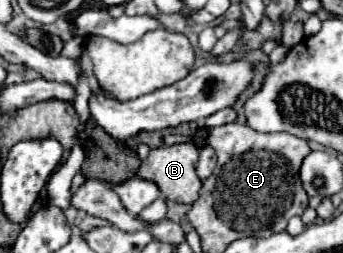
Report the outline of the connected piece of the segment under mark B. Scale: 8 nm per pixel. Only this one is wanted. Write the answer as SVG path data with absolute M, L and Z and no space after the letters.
M179 143L179 145L171 145L171 147L157 147L151 149L151 153L147 155L147 159L141 163L137 175L153 181L159 185L161 193L169 199L169 201L177 201L177 203L195 203L199 197L199 189L201 189L201 179L195 173L195 163L199 157L199 149L193 143Z

